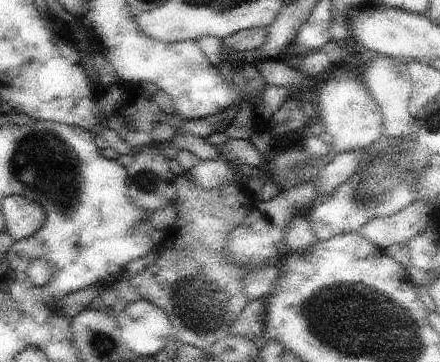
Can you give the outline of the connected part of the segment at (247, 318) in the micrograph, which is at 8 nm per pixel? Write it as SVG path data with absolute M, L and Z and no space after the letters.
M266 295L265 297L247 303L247 307L242 311L240 317L238 317L238 321L232 325L232 333L234 333L234 335L242 335L242 337L246 337L246 339L250 339L250 341L253 341L255 337L260 338L263 336L266 329L266 297L270 297L270 295Z

